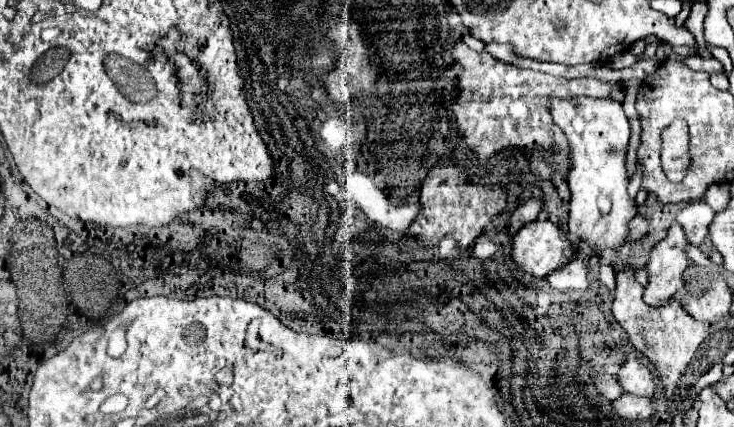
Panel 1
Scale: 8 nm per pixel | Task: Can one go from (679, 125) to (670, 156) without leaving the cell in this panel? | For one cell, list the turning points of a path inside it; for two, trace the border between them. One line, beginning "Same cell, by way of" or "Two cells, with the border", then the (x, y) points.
Same cell, by way of (669, 141)

